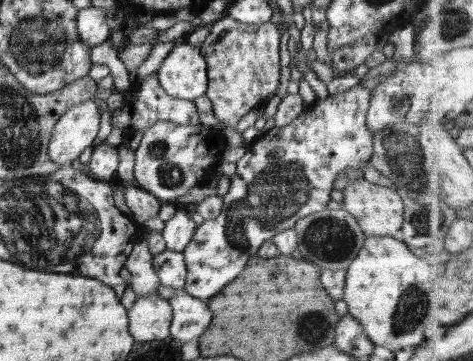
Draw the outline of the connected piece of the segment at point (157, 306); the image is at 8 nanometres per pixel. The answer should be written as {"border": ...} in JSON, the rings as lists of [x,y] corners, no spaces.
{"border":[[[158,293],[148,297],[138,297],[127,313],[128,330],[135,341],[150,342],[171,336],[173,309]]]}

